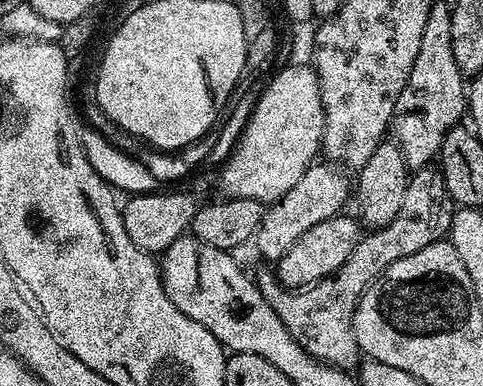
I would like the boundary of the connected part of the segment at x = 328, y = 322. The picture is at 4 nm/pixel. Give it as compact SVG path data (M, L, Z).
M423 168L416 176L414 173L408 179L405 202L401 202L397 218L393 218L389 226L368 231L360 239L353 254L335 271L334 276L326 276L325 279L312 284L310 288L299 291L284 288L274 271L263 272L257 276L261 294L269 302L269 306L273 306L281 322L285 322L289 334L293 334L295 340L307 342L310 338L311 311L315 308L315 328L320 336L318 359L336 366L347 366L353 348L343 339L348 339L351 315L354 314L359 299L363 297L363 291L379 279L390 264L409 254L417 254L417 250L429 246L435 240L444 239L450 233L453 201L447 195L447 187L443 185L442 171L432 168Z

